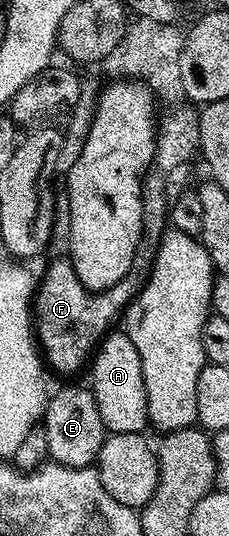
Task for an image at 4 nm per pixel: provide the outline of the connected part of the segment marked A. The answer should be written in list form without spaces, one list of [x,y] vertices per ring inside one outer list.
[[[109,331],[100,341],[90,360],[91,368],[90,387],[96,399],[98,414],[102,414],[105,429],[109,433],[143,433],[149,427],[148,407],[146,406],[148,395],[142,378],[142,362],[138,358],[138,350],[134,350],[134,342],[130,342],[127,332]]]

